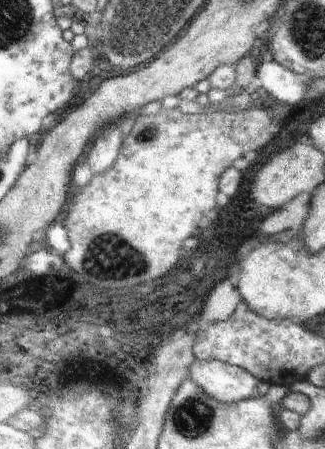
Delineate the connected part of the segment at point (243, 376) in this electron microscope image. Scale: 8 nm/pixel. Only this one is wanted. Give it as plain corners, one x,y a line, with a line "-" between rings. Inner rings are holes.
193,360
188,367
188,377
208,396
225,401
241,401
253,395
255,389
263,391
264,385
248,371
219,360

